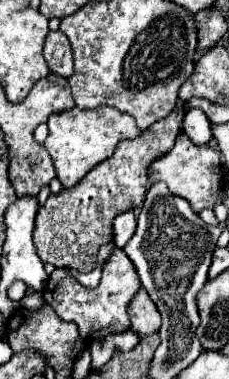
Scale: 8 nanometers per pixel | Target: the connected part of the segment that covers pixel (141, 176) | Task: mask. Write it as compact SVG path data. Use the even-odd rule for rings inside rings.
M175 109L171 111L165 119L153 123L147 131L143 131L137 139L133 141L121 141L113 153L111 159L105 163L99 163L89 171L85 179L81 179L73 189L61 189L57 195L49 195L43 207L39 207L37 219L35 219L35 231L33 231L33 243L37 249L37 255L43 263L51 263L55 267L73 267L79 273L89 273L97 267L97 251L101 245L113 241L113 219L121 215L123 211L135 209L143 203L145 191L147 191L147 167L153 163L157 157L165 155L171 151L173 141L177 133L181 131L181 121L183 121L185 109Z

